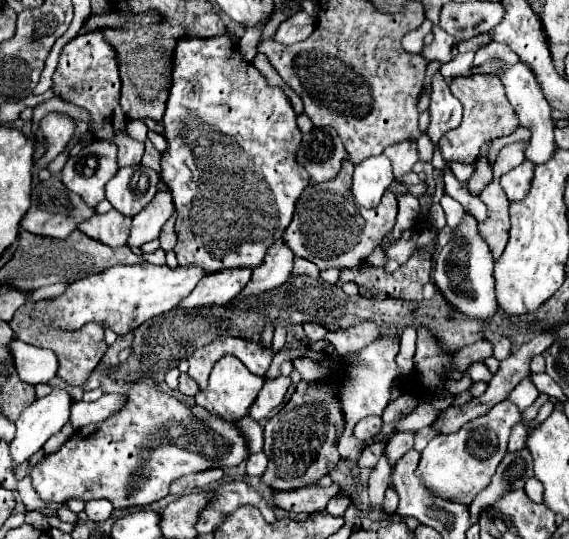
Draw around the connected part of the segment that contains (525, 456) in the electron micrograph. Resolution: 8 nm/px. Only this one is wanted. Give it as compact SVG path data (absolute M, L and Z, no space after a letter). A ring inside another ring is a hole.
M524 447L518 453L506 453L506 457L502 459L500 467L496 469L492 483L480 491L474 501L470 503L470 523L476 523L480 513L486 511L486 507L494 505L496 499L502 499L502 495L506 495L506 491L514 491L514 489L522 489L526 479L530 479L532 473L532 457L528 453L528 449Z

